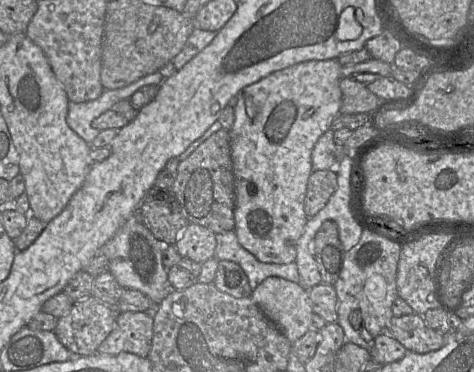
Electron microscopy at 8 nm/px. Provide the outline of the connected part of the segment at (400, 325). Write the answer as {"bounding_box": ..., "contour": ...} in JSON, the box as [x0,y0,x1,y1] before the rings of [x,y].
{"bounding_box":[387,314,445,354],"contour":[[[418,314],[393,316],[387,330],[407,351],[425,354],[437,351],[445,344],[445,335],[431,329]]]}

